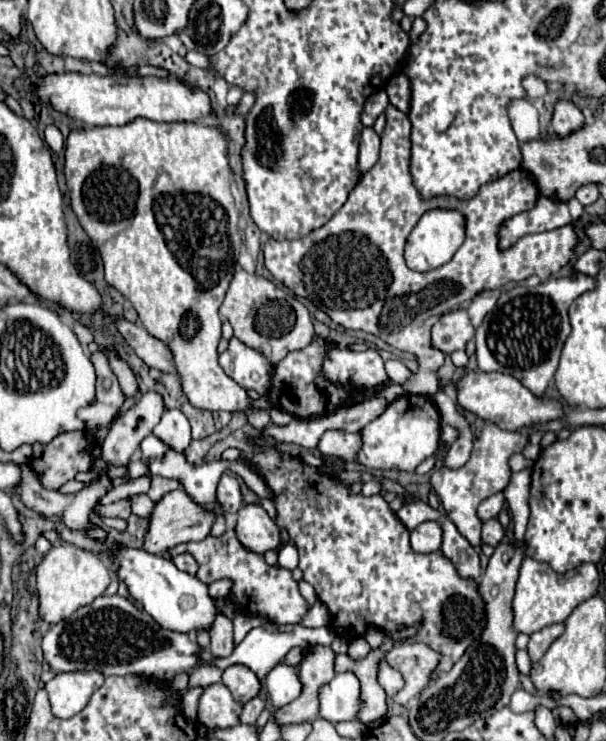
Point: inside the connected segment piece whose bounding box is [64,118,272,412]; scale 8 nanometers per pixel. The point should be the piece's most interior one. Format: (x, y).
(169, 245)

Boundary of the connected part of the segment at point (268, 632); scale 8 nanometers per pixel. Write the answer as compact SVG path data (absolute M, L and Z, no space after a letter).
M300 624L260 626L260 628L252 628L252 630L246 634L246 638L234 648L234 652L232 652L228 658L219 658L210 662L205 662L204 664L218 666L220 670L224 670L226 666L232 666L232 664L244 664L244 666L248 666L248 668L258 676L258 680L260 680L260 684L262 684L260 696L266 700L264 678L268 676L268 670L272 670L272 666L276 666L276 664L286 656L286 652L288 652L290 648L300 646L300 648L306 650L308 646L318 646L318 644L330 646L334 638L336 638L336 634L332 634L332 628L330 628L330 626L322 626L322 628L316 628L316 630L304 628L304 626L300 626Z

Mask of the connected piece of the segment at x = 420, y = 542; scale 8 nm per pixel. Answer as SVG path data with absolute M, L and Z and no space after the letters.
M422 522L410 532L410 546L414 552L436 552L440 550L442 528L438 522Z

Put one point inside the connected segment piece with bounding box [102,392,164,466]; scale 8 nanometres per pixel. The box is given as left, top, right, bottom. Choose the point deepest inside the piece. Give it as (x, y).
(132, 427)

